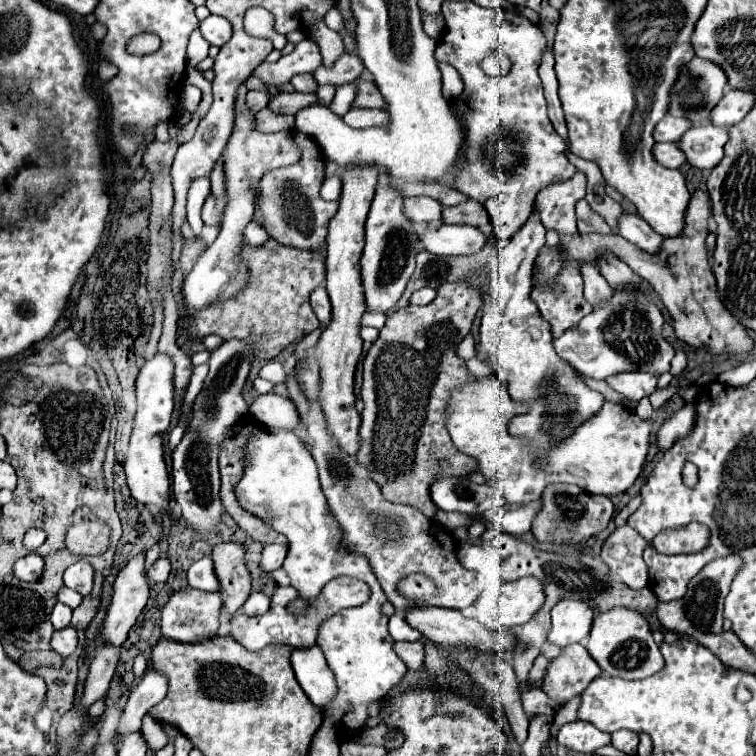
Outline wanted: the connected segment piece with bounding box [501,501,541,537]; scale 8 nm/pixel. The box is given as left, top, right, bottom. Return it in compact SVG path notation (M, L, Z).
M533 501L523 507L507 511L501 517L501 529L505 529L511 535L517 535L517 537L525 535L531 529L531 521L539 509L541 509L541 501Z

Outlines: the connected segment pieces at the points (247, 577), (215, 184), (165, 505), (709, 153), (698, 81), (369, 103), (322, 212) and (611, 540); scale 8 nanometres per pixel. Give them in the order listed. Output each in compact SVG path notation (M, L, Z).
M219 543L213 549L213 561L215 571L221 581L221 593L223 593L223 611L221 611L221 623L227 623L233 613L243 607L251 593L251 573L247 569L245 559L245 547L241 543Z
M217 161L217 165L211 171L209 179L211 179L211 195L213 197L221 197L223 195L223 187L225 187L225 175L223 175L223 163L221 161Z
M157 353L151 361L147 361L137 377L137 415L135 415L135 427L133 427L133 435L131 435L131 443L127 449L127 459L125 459L125 473L127 473L127 485L131 495L149 505L149 507L157 507L163 515L169 515L169 475L167 475L167 467L163 461L163 437L161 433L165 433L169 429L171 423L171 415L173 415L173 407L175 407L175 399L173 399L173 361L169 355Z
M699 125L689 129L681 137L679 147L685 151L687 161L693 167L711 171L723 159L723 145L727 143L727 139L729 139L727 129L713 125Z
M695 57L683 71L671 91L671 115L687 115L697 125L723 97L727 77L719 65Z
M359 79L355 81L359 85L359 95L353 101L353 107L367 107L367 109L385 109L385 99L381 97L381 91L373 81Z
M297 133L295 141L301 149L301 161L297 165L273 169L263 175L257 187L259 207L255 213L255 221L261 223L267 229L267 233L275 241L281 241L283 245L319 251L323 249L323 239L325 239L325 219L329 219L335 213L337 203L323 201L319 195L325 165L317 143L303 133Z
M629 525L615 529L603 543L601 559L621 581L633 589L647 587L647 565L643 561L645 539Z

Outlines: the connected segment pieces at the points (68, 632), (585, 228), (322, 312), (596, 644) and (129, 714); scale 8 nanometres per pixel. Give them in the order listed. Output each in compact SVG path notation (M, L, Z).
M65 627L61 631L53 633L51 647L61 655L61 657L71 657L73 651L77 649L77 631L73 627Z
M585 199L577 203L577 227L579 227L579 233L611 233L603 217L593 213L593 209Z
M317 287L313 291L313 295L311 295L311 307L313 307L317 319L323 325L327 325L329 319L331 319L331 301L329 301L329 295L327 295L327 291L323 287Z
M611 609L607 613L597 613L587 651L607 675L621 679L645 679L661 671L665 665L665 659L659 653L659 645L653 641L647 617L633 609Z
M149 669L141 677L141 681L135 685L135 689L131 691L129 701L121 715L119 727L115 731L115 737L123 739L123 737L127 737L127 733L141 731L143 715L149 711L149 707L157 705L161 701L161 697L165 697L165 693L167 693L167 677Z

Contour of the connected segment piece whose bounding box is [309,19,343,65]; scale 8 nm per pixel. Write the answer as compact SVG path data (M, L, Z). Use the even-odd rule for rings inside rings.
M317 21L315 27L311 29L311 39L317 41L319 49L321 49L321 55L323 55L323 63L325 65L333 65L333 61L337 61L337 57L341 55L343 51L343 39L337 31L331 31L325 21Z

